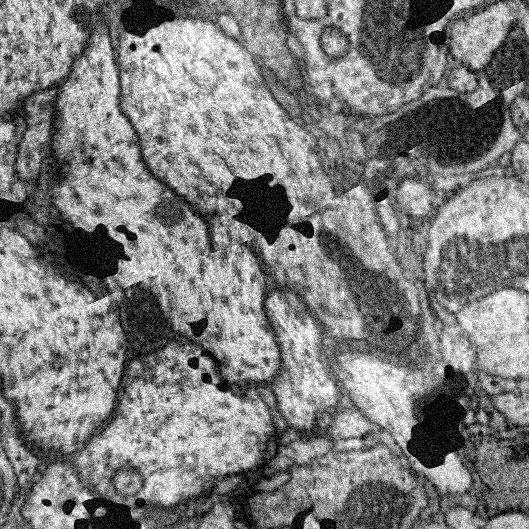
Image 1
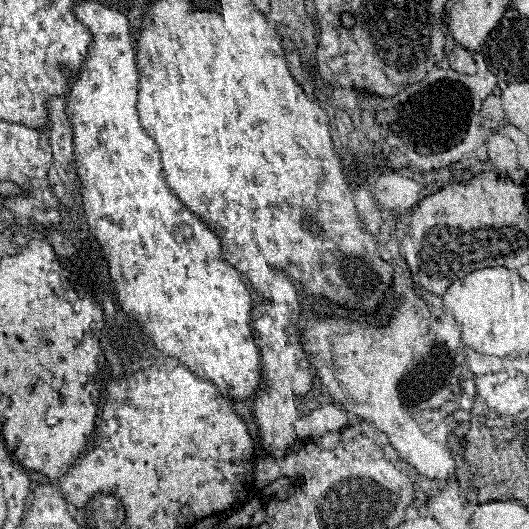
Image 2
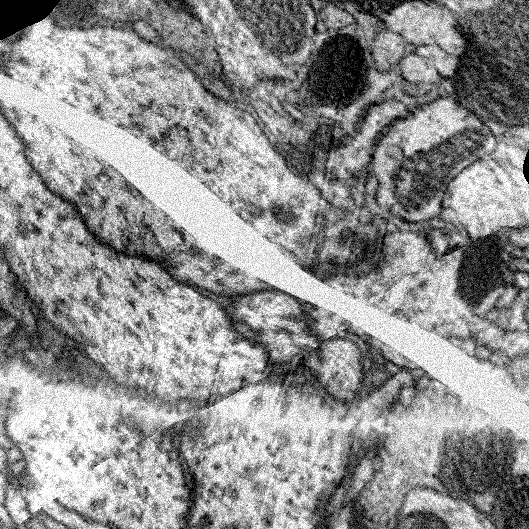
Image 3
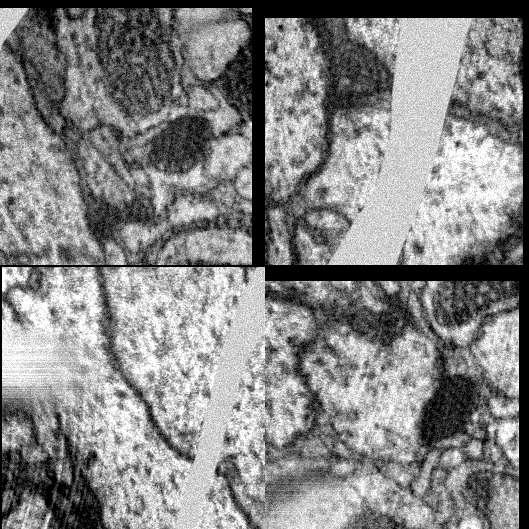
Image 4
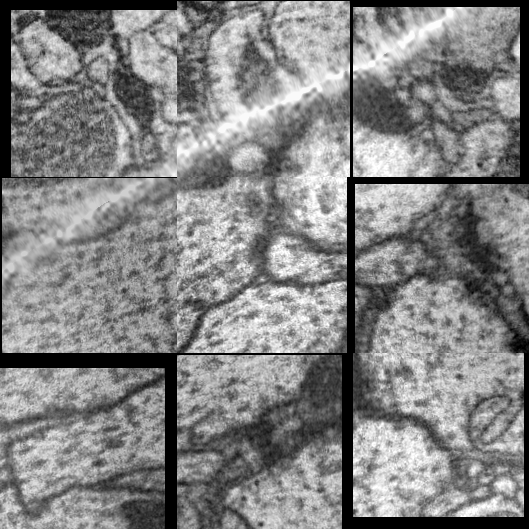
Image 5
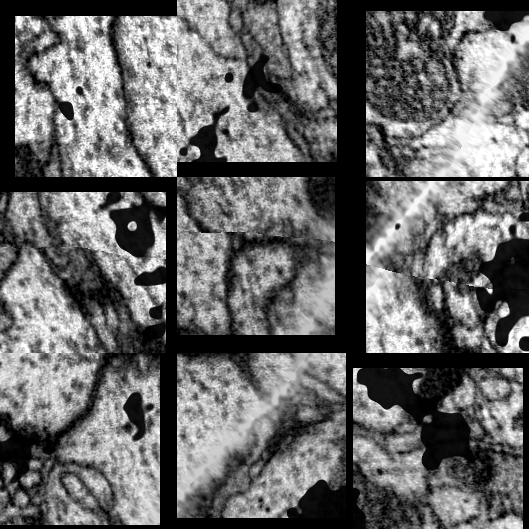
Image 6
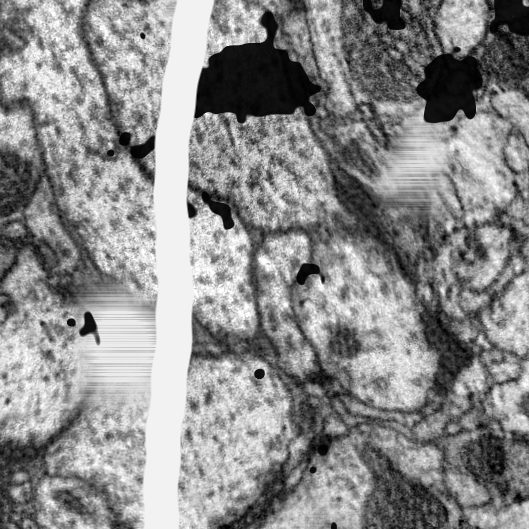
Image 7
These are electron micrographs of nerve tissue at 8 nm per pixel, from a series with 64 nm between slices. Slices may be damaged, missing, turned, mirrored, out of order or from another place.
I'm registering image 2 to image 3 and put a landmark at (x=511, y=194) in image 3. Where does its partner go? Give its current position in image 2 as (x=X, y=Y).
(x=517, y=315)

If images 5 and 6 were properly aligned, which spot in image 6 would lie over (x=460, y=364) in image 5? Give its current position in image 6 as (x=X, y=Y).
(x=146, y=461)

